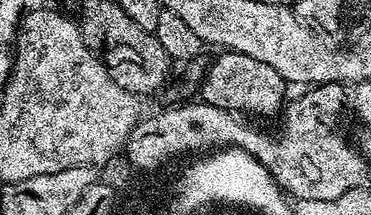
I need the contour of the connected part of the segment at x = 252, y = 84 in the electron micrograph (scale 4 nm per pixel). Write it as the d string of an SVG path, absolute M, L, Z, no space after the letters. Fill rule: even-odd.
M237 51L221 52L212 63L207 67L203 76L202 83L202 95L201 100L210 105L215 105L222 109L230 109L231 111L242 112L254 117L260 117L256 115L262 115L264 117L277 116L284 107L286 98L286 90L288 90L288 84L280 73L275 72L270 65L263 63L262 61L255 60L254 57L249 57L246 54L238 53Z

